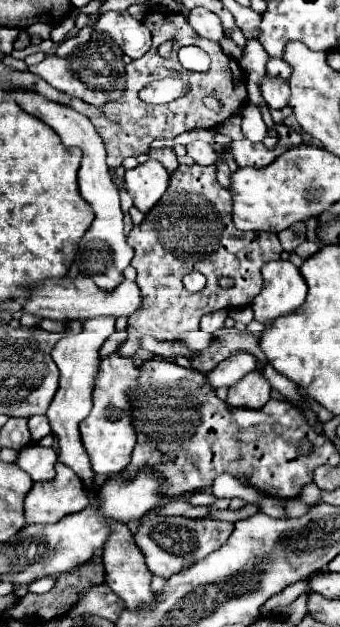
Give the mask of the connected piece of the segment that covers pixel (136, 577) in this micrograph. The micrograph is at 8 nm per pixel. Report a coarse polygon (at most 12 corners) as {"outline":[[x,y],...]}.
{"outline":[[112,521],[102,555],[128,609],[154,601],[152,573],[130,529]]}

